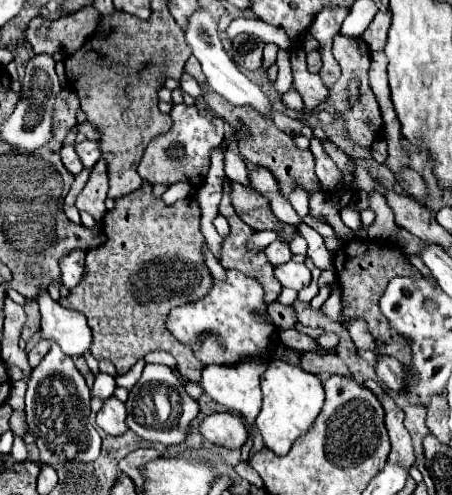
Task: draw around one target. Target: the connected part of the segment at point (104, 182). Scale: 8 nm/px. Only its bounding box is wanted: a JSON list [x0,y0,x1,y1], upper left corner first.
[75,159,109,221]

